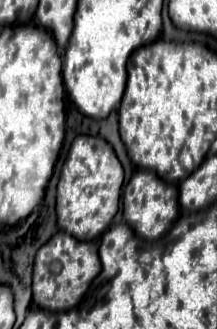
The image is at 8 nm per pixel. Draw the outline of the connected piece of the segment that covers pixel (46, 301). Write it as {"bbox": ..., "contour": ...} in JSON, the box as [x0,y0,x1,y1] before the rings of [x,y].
{"bbox":[33,231,101,311],"contour":[[[59,231],[45,243],[35,257],[33,267],[33,303],[43,311],[69,311],[75,307],[91,281],[99,275],[101,261],[97,255],[97,243],[83,243],[69,233]]]}

